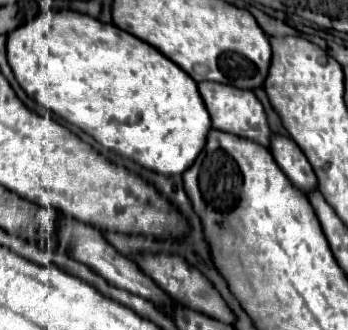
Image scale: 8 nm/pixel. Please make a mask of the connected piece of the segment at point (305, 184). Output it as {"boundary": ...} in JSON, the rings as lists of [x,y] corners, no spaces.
{"boundary":[[[273,133],[273,147],[269,147],[275,161],[279,163],[279,167],[283,169],[283,173],[291,179],[291,183],[295,187],[299,187],[301,191],[309,193],[311,189],[317,189],[317,179],[315,173],[309,165],[309,161],[305,159],[303,151],[293,143],[293,139]]]}

